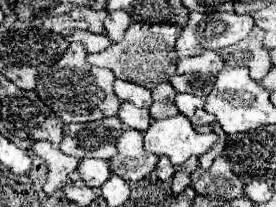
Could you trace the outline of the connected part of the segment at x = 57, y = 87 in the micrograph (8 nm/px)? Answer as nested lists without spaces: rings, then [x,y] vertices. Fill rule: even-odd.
[[[69,45],[71,51],[67,49],[53,65],[45,69],[45,73],[39,73],[37,77],[37,95],[39,99],[63,121],[63,123],[87,123],[87,121],[97,121],[103,117],[113,117],[117,115],[117,109],[121,101],[113,93],[113,73],[107,69],[95,69],[91,67],[85,57],[83,45]]]

